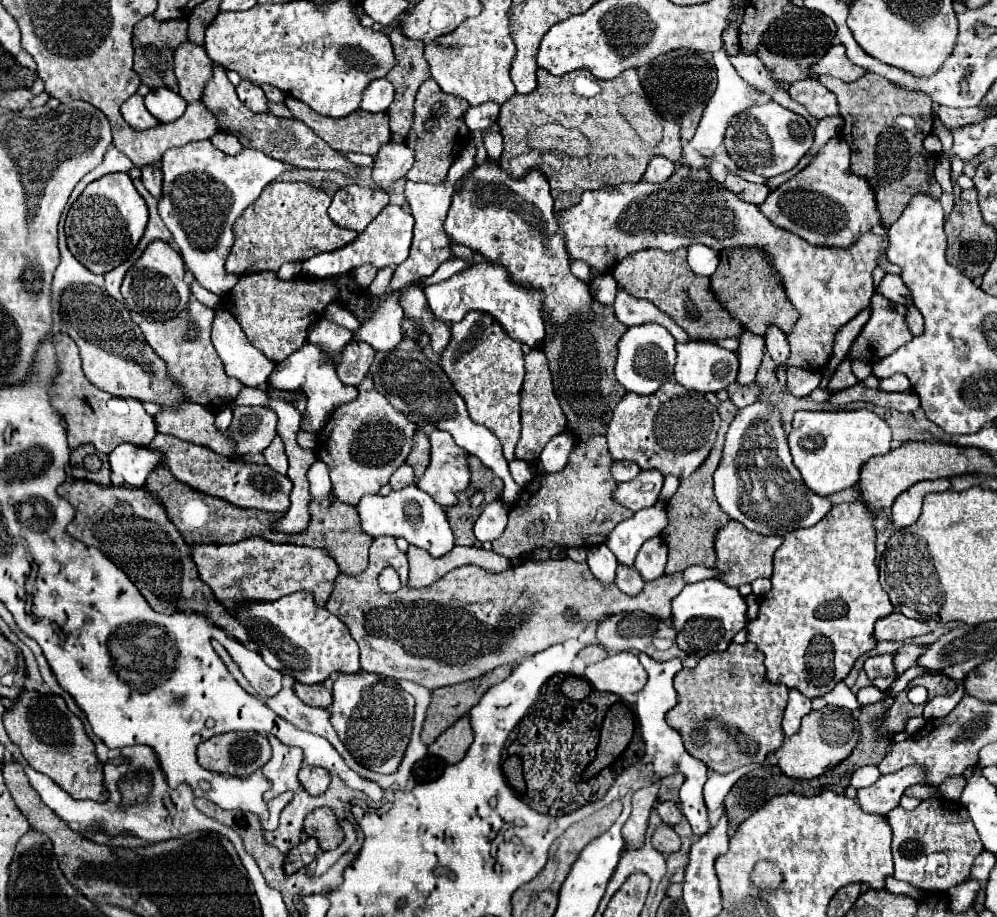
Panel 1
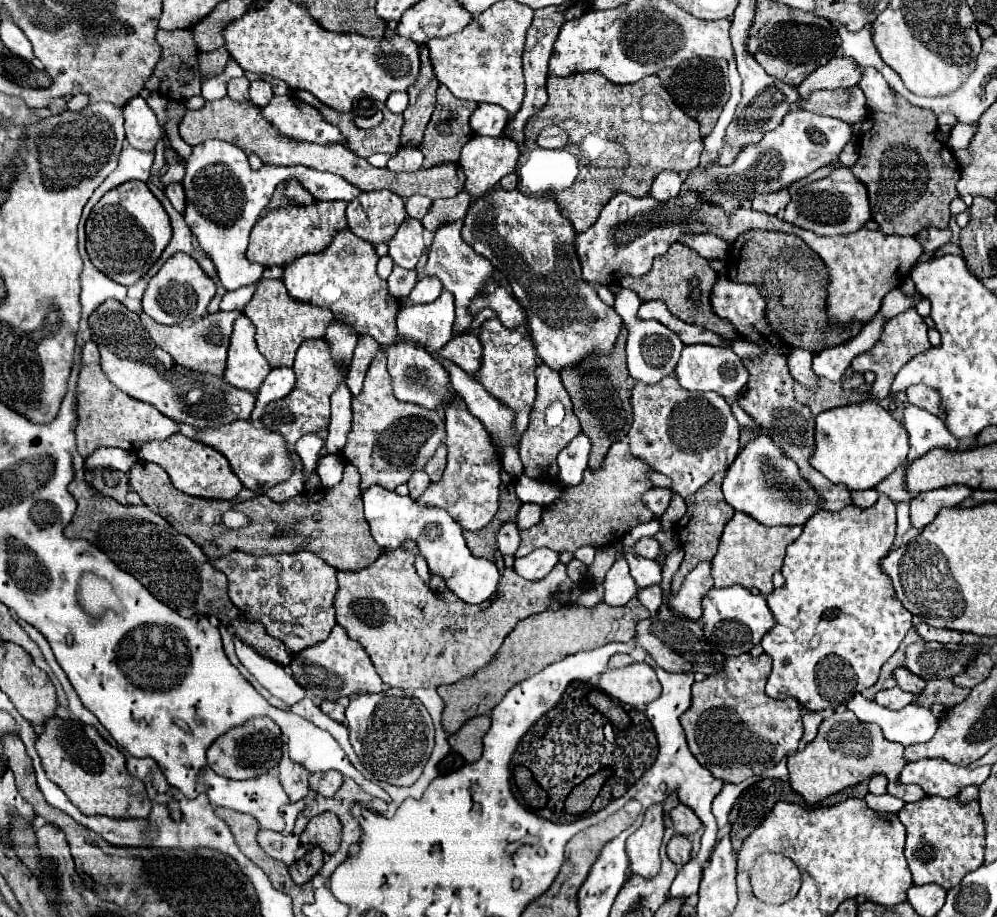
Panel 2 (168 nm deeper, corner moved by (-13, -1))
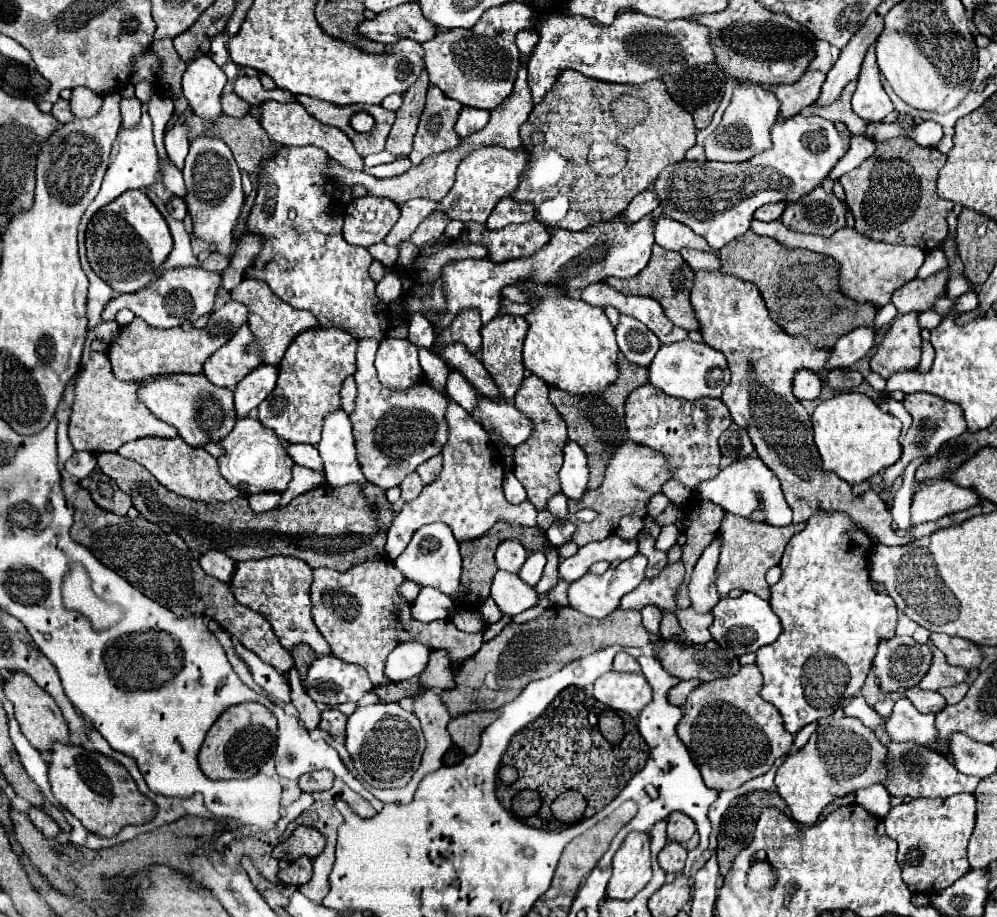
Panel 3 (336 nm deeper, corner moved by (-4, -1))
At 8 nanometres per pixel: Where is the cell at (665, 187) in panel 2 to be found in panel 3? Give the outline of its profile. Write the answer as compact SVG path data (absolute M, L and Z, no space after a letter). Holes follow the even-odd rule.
M645 189L645 191L641 191L641 193L629 203L629 207L627 207L627 211L623 213L623 217L625 217L627 223L635 223L635 221L639 221L641 217L653 213L657 207L659 207L659 197L657 197L657 193L655 193L653 189Z

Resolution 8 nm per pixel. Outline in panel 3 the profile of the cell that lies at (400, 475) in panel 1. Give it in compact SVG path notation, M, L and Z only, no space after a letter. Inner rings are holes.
M411 473L409 477L403 479L403 483L399 487L401 487L401 499L403 501L411 501L421 493L423 481L421 481L421 477L417 473Z

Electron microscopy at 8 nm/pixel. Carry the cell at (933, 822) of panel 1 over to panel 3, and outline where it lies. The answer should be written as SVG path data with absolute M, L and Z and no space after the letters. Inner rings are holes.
M957 793L949 799L913 799L909 803L901 803L893 807L887 817L883 819L885 831L891 839L897 841L899 853L897 863L903 871L903 881L907 883L911 893L935 895L941 889L953 885L959 877L963 877L971 867L967 861L967 843L975 829L975 795L971 793Z

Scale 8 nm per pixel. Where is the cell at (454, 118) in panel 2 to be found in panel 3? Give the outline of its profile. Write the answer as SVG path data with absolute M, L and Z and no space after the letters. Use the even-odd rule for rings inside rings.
M435 85L427 91L427 105L415 133L413 151L409 159L413 165L419 165L425 157L453 151L459 145L459 135L455 133L455 121L463 105L445 97Z

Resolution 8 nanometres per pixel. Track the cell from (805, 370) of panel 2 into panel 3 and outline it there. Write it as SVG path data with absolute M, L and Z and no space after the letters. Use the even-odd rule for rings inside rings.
M801 369L793 379L793 395L797 399L817 399L821 391L821 379L811 369Z

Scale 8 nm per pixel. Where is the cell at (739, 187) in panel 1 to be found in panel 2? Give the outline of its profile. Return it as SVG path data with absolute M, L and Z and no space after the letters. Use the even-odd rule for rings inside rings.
M788 189L776 191L772 195L758 195L752 199L752 209L768 215L782 215L786 205L790 203L790 193Z

